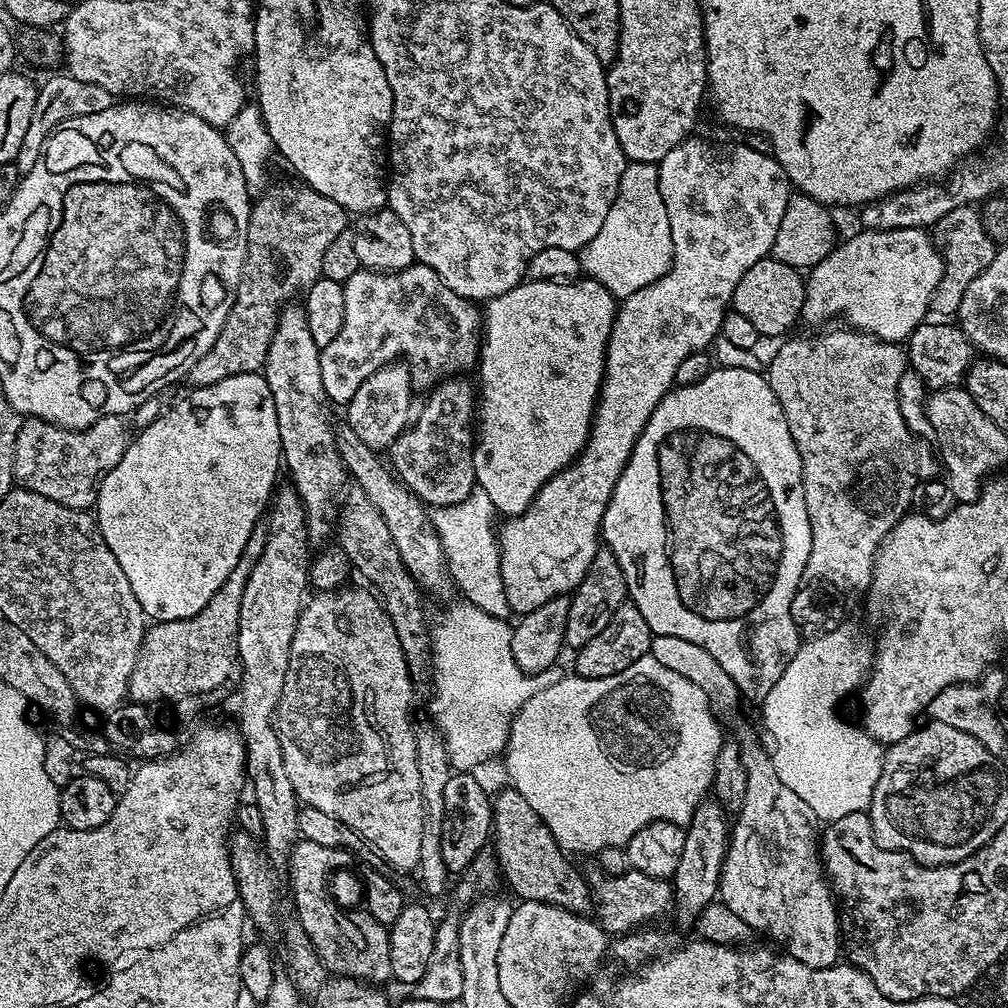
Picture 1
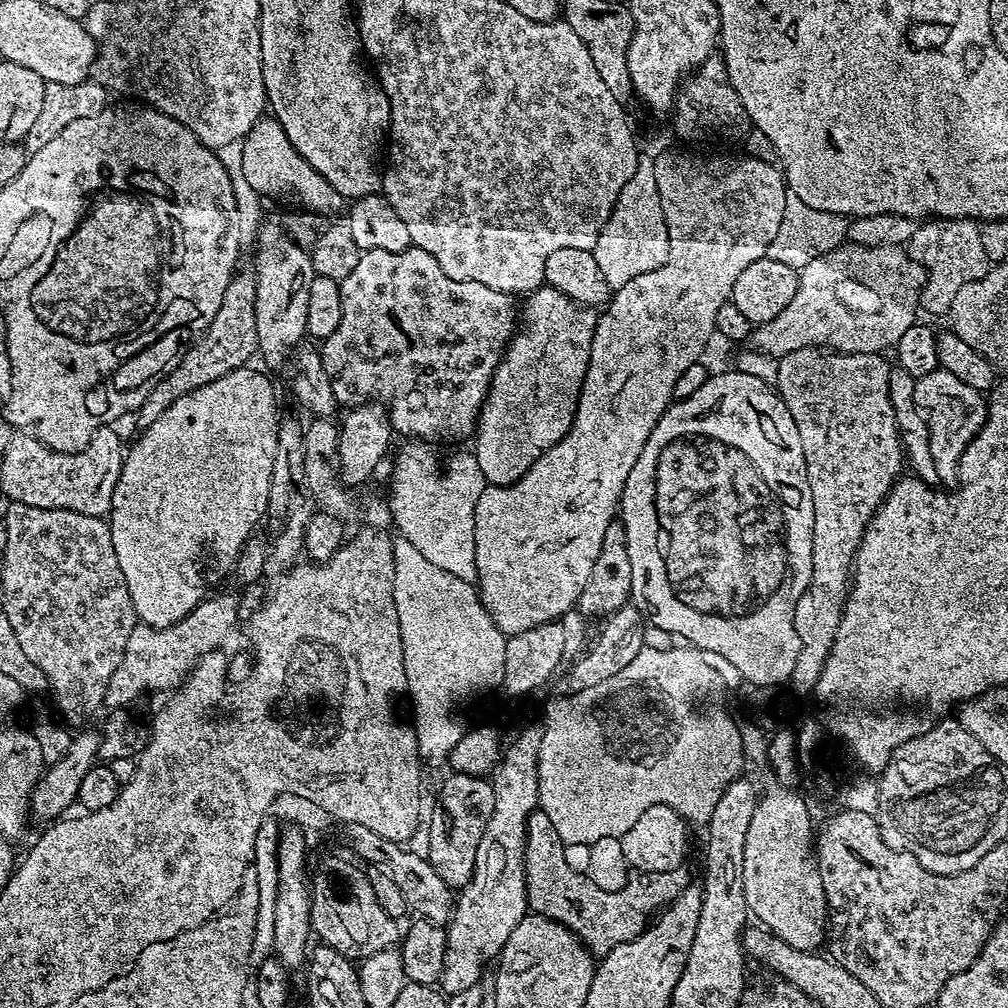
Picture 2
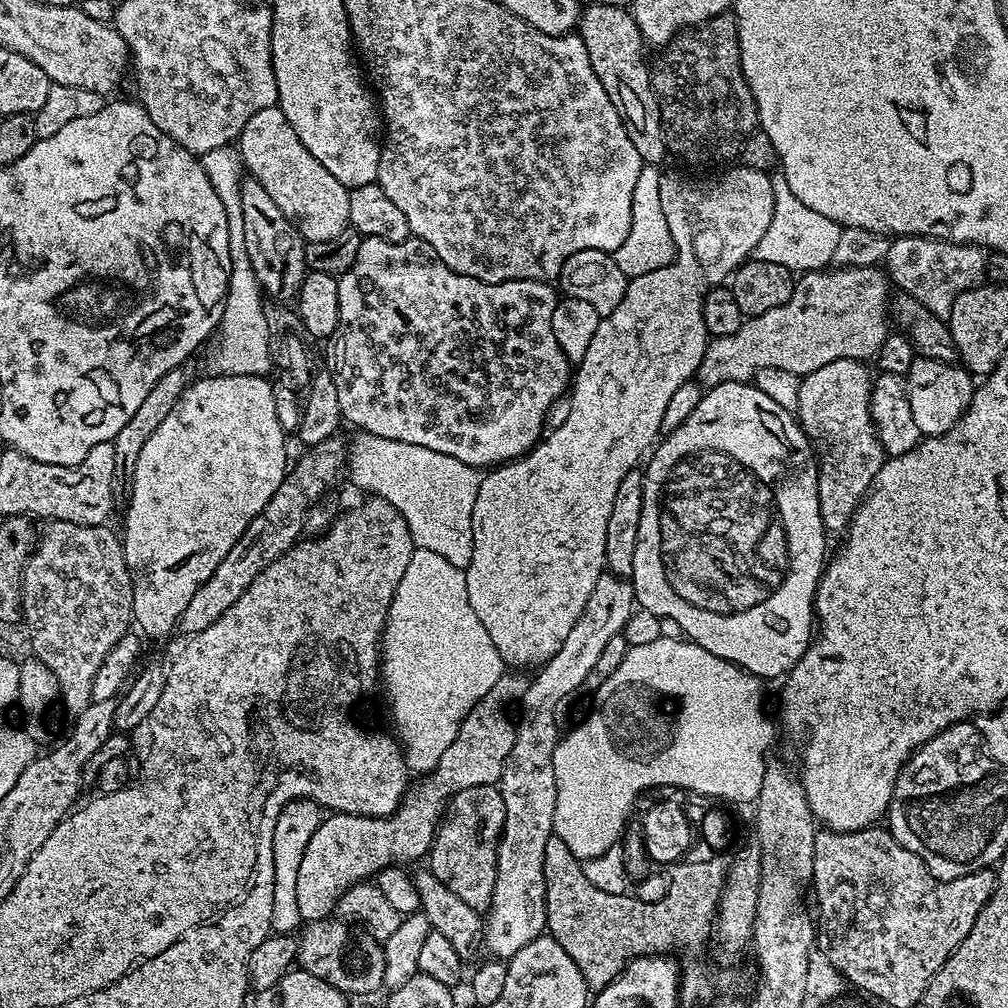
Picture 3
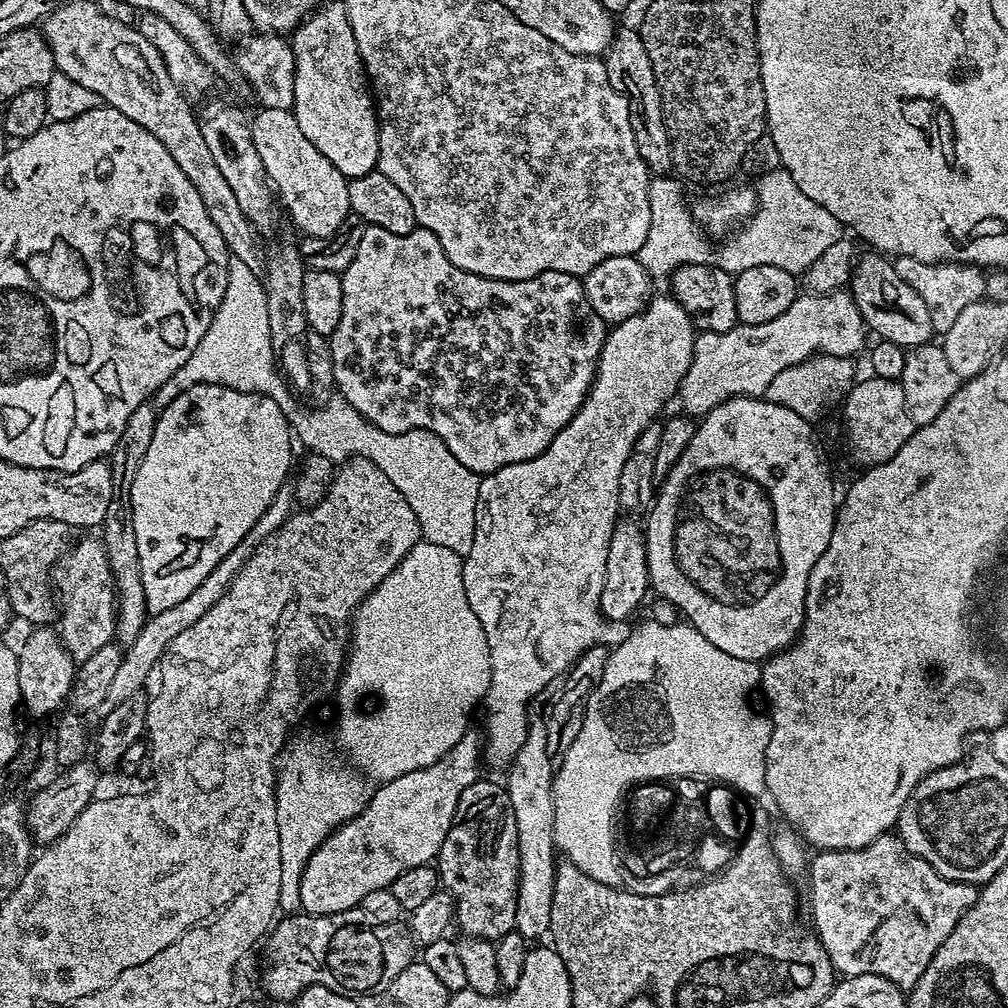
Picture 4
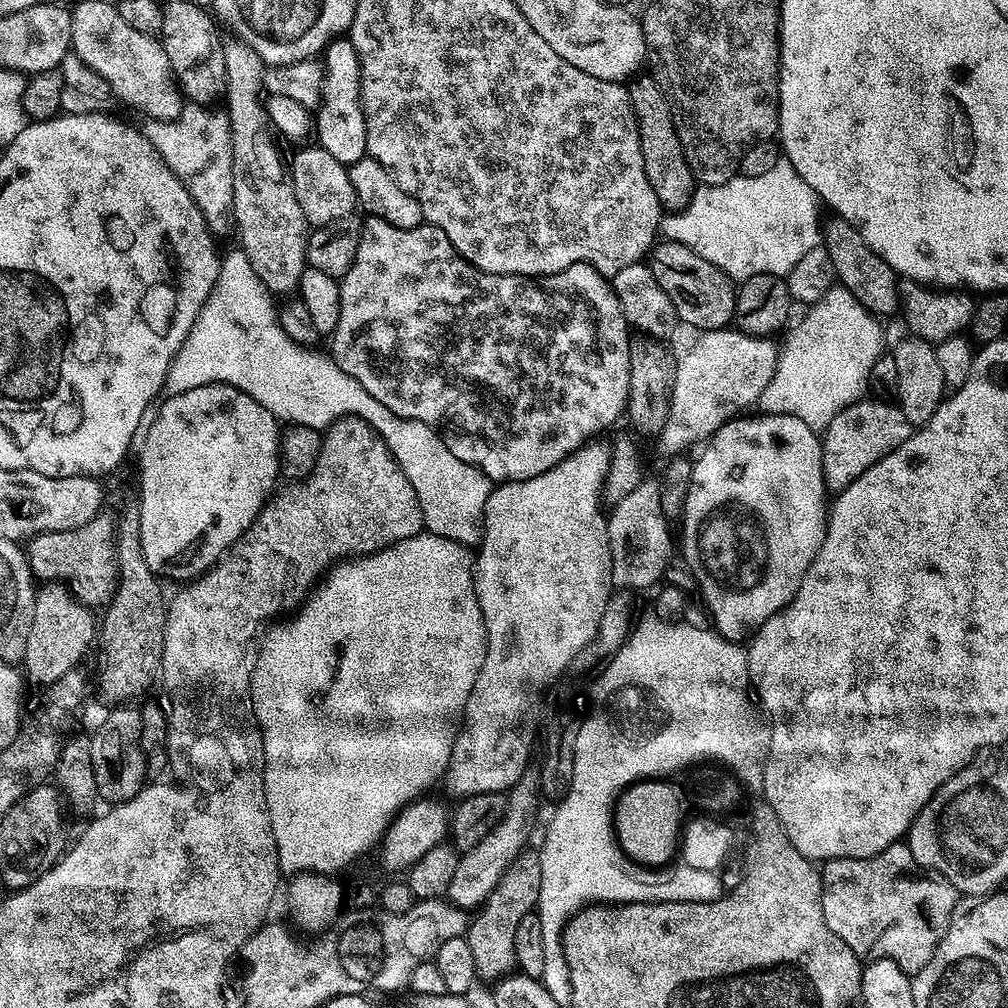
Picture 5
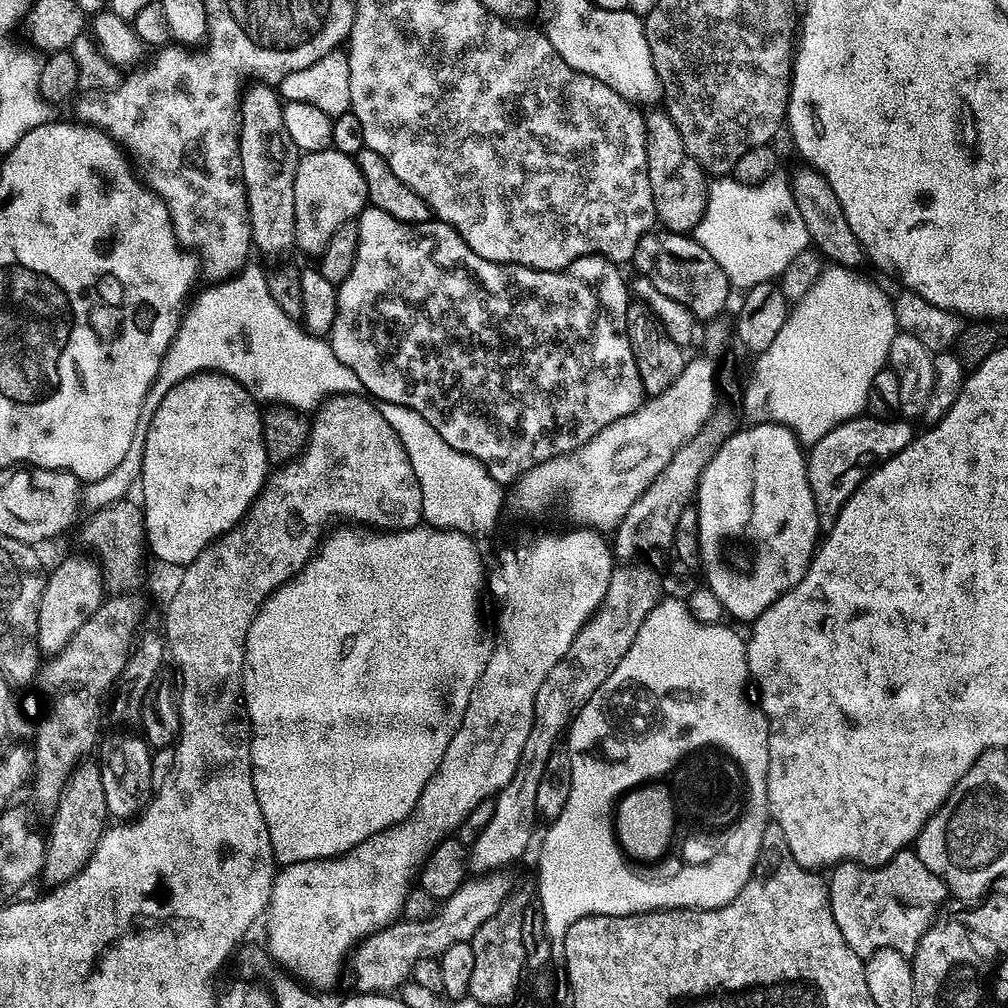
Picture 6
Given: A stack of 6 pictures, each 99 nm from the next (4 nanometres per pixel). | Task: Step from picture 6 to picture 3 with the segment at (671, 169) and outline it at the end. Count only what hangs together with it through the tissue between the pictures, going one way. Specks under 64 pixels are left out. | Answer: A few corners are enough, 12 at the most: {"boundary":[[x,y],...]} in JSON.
{"boundary":[[585,3],[578,34],[641,161],[669,151],[631,11]]}

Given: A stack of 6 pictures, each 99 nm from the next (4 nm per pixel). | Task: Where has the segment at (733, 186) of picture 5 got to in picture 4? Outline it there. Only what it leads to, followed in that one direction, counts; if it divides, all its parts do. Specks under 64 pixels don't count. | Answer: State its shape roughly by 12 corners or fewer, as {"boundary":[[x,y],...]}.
{"boundary":[[781,166],[715,252],[668,178],[649,183],[649,277],[715,263],[802,274],[842,238],[826,206]]}

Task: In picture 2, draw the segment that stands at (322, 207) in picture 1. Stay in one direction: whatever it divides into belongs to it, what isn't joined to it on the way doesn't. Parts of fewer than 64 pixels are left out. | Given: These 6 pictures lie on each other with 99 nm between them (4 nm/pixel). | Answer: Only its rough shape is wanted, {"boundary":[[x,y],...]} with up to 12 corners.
{"boundary":[[241,267],[203,336],[146,394],[149,428],[178,398],[257,355],[256,273]]}

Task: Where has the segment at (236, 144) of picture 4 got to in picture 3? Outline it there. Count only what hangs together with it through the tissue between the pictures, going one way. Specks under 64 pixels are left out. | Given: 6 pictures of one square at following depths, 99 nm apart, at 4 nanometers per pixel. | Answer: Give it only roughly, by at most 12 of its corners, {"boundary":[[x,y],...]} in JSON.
{"boundary":[[240,181],[246,254],[265,297],[295,301],[300,231],[262,182]]}

